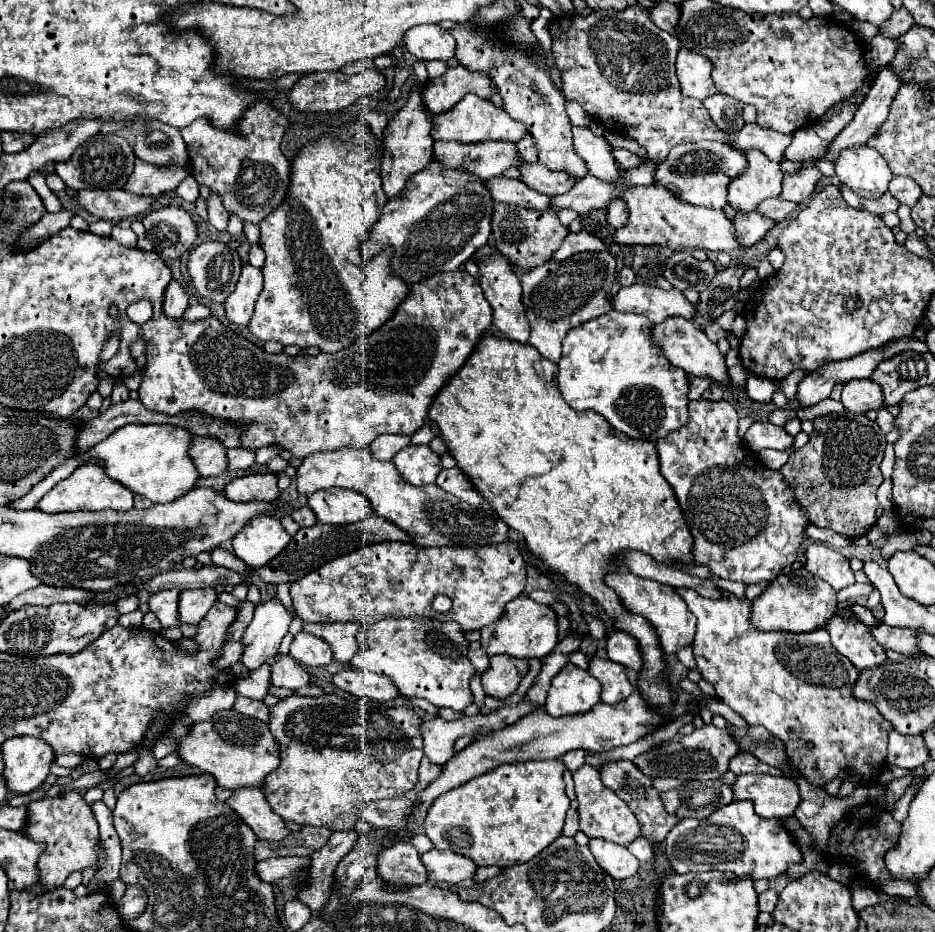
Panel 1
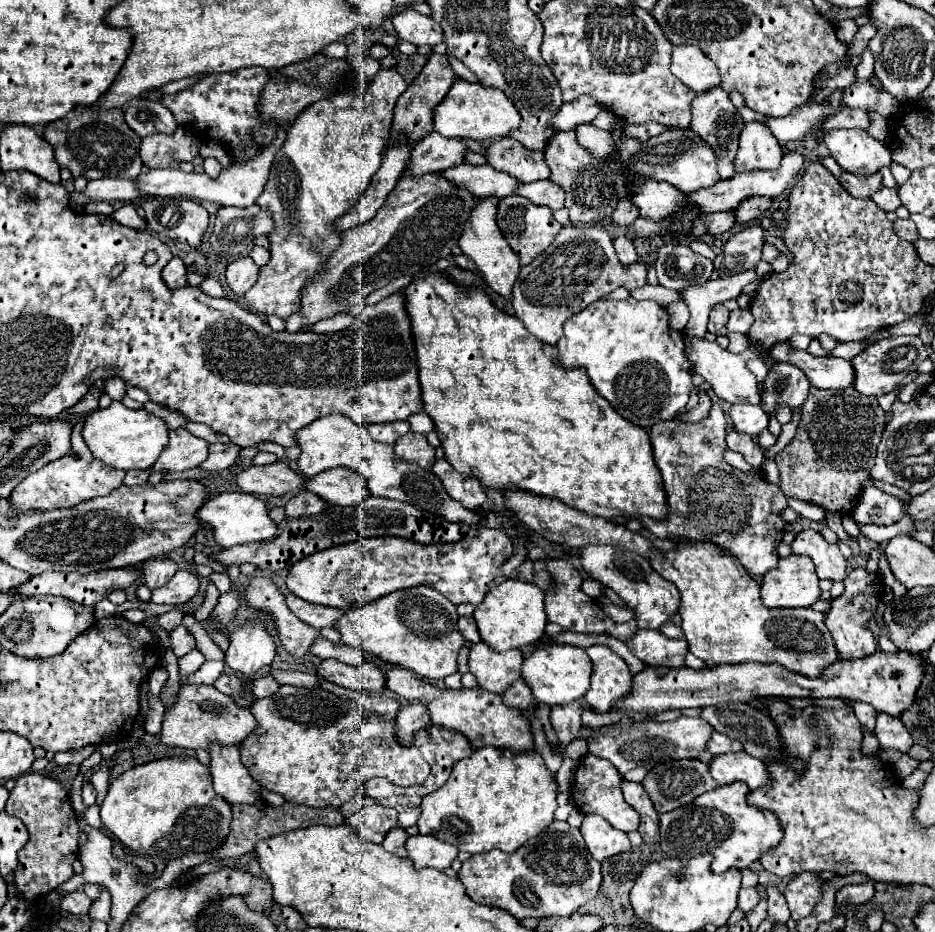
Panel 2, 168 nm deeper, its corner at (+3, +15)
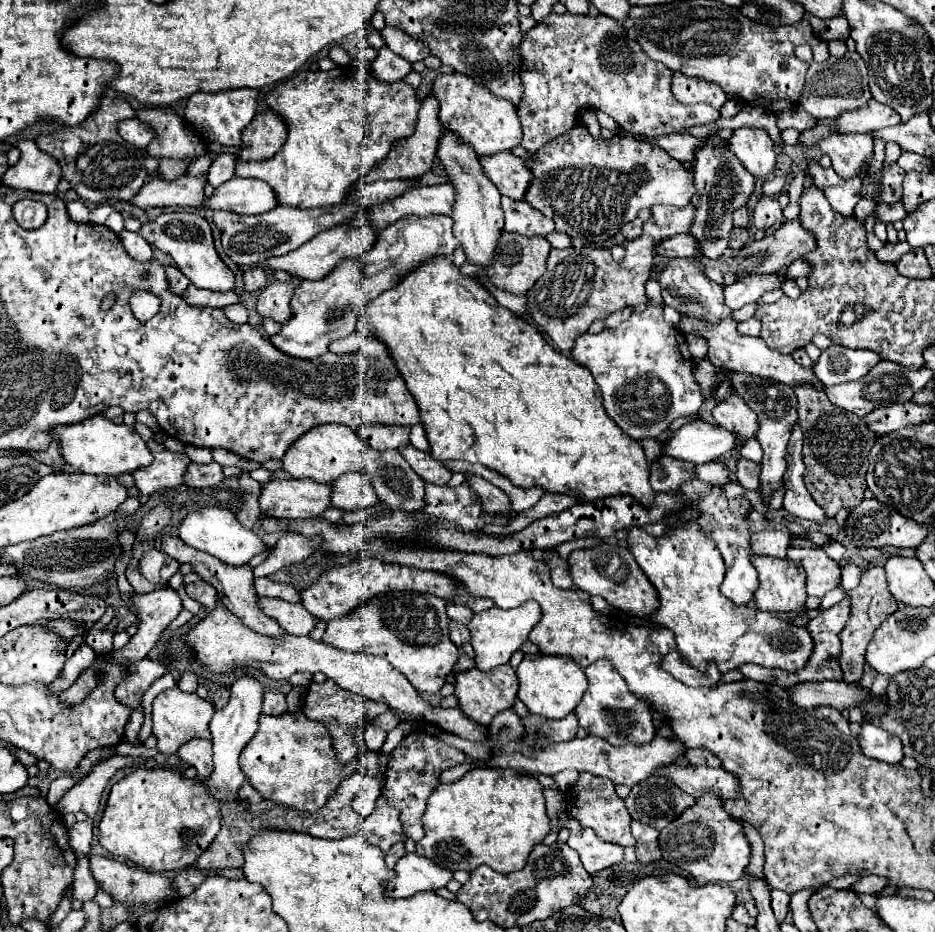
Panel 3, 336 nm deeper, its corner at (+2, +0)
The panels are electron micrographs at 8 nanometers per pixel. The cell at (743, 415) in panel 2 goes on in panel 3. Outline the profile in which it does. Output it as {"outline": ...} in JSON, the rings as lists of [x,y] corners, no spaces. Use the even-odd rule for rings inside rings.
{"outline":[[[695,420],[681,426],[665,444],[663,454],[705,464],[729,454],[737,448],[737,434],[721,428],[719,424],[709,424],[705,420]]]}

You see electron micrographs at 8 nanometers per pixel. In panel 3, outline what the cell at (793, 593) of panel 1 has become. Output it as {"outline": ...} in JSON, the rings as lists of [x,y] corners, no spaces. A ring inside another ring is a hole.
{"outline":[[[757,556],[753,558],[753,564],[761,580],[761,586],[755,592],[759,610],[783,616],[789,616],[791,612],[805,614],[809,610],[805,606],[805,570],[801,564],[769,556]]]}

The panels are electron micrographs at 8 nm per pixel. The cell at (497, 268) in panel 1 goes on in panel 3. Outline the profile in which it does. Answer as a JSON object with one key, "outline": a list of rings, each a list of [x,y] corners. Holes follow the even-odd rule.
{"outline":[[[451,132],[441,134],[441,144],[437,150],[437,156],[441,164],[445,166],[455,190],[457,190],[457,202],[455,210],[451,214],[453,218],[453,234],[459,240],[461,248],[465,250],[465,256],[471,264],[477,264],[483,272],[487,270],[489,264],[493,264],[493,252],[497,248],[497,240],[503,232],[503,210],[501,210],[501,194],[495,188],[493,182],[489,182],[483,176],[481,164],[477,160],[477,154],[467,146],[457,142]]]}

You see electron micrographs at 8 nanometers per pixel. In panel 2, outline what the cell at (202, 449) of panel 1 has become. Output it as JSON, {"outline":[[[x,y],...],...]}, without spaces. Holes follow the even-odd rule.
{"outline":[[[186,429],[168,431],[168,445],[160,453],[158,461],[148,469],[148,473],[170,473],[198,467],[204,457],[208,457],[208,443],[190,435]]]}

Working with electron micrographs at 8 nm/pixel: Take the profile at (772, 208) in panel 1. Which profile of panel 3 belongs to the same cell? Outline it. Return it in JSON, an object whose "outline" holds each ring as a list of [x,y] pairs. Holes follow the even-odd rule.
{"outline":[[[733,226],[731,230],[731,238],[729,238],[729,248],[733,250],[741,250],[749,240],[749,230],[747,228],[737,228]]]}

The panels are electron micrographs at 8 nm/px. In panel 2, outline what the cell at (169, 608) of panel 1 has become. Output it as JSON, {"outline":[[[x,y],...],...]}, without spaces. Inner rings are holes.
{"outline":[[[152,559],[152,561],[144,561],[142,567],[144,567],[142,569],[144,571],[144,583],[148,585],[148,589],[156,589],[156,587],[164,585],[178,571],[178,565],[172,559]]]}

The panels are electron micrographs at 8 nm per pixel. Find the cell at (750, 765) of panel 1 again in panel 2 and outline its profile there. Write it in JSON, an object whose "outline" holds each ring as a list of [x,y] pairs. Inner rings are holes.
{"outline":[[[712,733],[710,741],[706,743],[706,749],[712,753],[712,755],[718,755],[718,753],[726,753],[726,751],[742,751],[740,747],[740,741],[734,741],[722,733]]]}

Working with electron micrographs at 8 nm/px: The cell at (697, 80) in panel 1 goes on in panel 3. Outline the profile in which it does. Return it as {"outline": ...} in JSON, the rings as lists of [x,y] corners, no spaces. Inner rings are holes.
{"outline":[[[681,72],[673,74],[671,90],[673,90],[675,98],[685,106],[705,102],[705,104],[709,104],[709,106],[719,110],[727,100],[725,92],[721,92],[721,88],[717,84],[705,82],[705,80],[697,80],[693,76],[681,76]]]}

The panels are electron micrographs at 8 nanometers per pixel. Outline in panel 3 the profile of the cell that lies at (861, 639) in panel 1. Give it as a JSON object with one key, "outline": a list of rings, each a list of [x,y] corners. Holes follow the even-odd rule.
{"outline":[[[873,566],[873,568],[865,568],[861,572],[861,582],[857,588],[847,592],[849,596],[849,604],[851,604],[851,614],[849,620],[845,624],[845,628],[839,632],[839,640],[841,640],[841,670],[843,670],[843,680],[845,682],[859,682],[865,670],[865,652],[869,646],[869,640],[873,638],[873,632],[885,622],[885,618],[895,610],[897,600],[893,598],[893,594],[887,588],[887,580],[885,580],[885,570],[881,566]]]}

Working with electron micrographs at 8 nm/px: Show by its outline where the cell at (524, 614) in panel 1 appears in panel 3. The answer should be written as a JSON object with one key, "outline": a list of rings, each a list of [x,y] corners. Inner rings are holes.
{"outline":[[[529,600],[517,608],[501,610],[497,606],[483,610],[473,616],[473,620],[467,624],[471,630],[471,646],[475,650],[475,666],[479,670],[493,670],[501,664],[507,664],[511,654],[517,652],[523,642],[529,640],[529,632],[537,626],[537,620],[541,620],[541,608],[535,600]]]}

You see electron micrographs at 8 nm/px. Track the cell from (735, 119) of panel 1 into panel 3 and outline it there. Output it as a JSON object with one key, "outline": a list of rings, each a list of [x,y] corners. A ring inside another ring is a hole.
{"outline":[[[713,130],[709,136],[705,136],[703,140],[713,140],[713,144],[721,144],[719,148],[713,148],[713,144],[705,144],[705,148],[697,148],[697,156],[695,156],[695,188],[697,194],[693,196],[693,206],[699,208],[699,216],[695,218],[695,224],[691,226],[691,234],[699,236],[701,242],[701,252],[709,258],[719,258],[725,248],[727,248],[727,234],[733,228],[731,222],[731,212],[743,204],[747,204],[747,200],[753,194],[753,186],[755,186],[755,178],[751,176],[751,172],[741,164],[741,160],[737,160],[737,156],[729,150],[729,142],[723,140],[719,136],[717,130]],[[705,198],[709,202],[709,208],[703,210],[703,200]]]}

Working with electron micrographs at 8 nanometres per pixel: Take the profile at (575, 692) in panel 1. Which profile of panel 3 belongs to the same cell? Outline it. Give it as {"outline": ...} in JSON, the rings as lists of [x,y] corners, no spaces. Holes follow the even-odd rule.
{"outline":[[[527,654],[517,666],[519,692],[517,698],[527,706],[531,714],[541,714],[547,718],[563,718],[569,712],[575,712],[581,696],[585,694],[585,672],[573,660],[561,660],[561,656],[531,656]]]}

